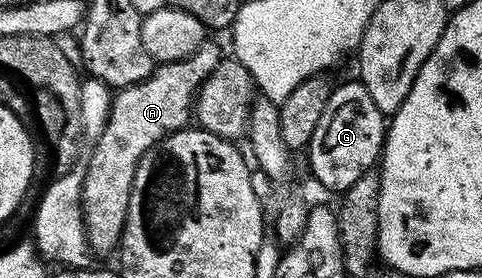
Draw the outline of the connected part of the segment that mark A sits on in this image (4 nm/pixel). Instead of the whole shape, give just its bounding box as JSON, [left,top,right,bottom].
[82,38,222,253]

